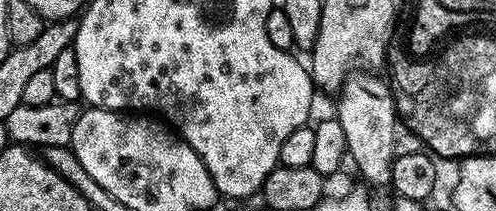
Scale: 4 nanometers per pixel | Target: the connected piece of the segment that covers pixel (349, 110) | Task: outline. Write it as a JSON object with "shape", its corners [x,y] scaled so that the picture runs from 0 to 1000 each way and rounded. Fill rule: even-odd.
{"shape":[[[706,351],[696,398],[688,408],[683,436],[688,474],[679,488],[675,559],[683,573],[683,592],[692,592],[696,711],[708,773],[712,754],[722,820],[740,863],[768,886],[784,867],[788,782],[796,749],[796,720],[804,697],[800,654],[804,545],[800,564],[800,507],[792,493],[794,436],[788,427],[786,398],[782,389],[776,398],[772,379],[758,374],[752,355],[758,351]],[[784,422],[788,436],[784,436]]]}

